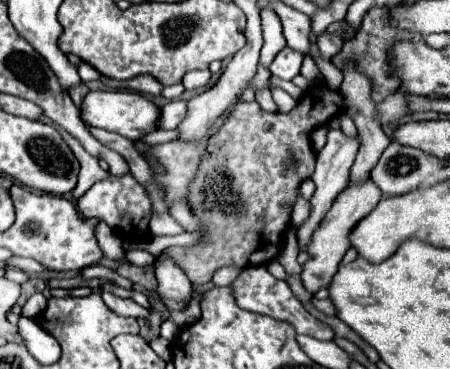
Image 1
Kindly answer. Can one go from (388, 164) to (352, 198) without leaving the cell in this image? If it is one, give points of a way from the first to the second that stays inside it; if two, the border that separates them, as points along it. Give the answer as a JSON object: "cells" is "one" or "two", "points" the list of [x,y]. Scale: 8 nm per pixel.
{"cells":"two","points":[[369,177],[371,177],[372,182],[376,184],[376,186],[382,191],[383,197]]}

